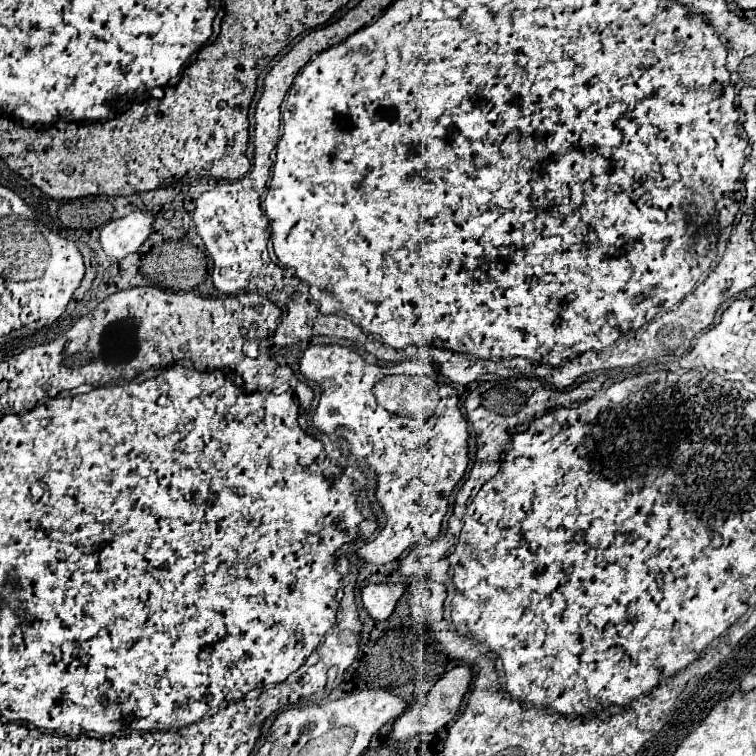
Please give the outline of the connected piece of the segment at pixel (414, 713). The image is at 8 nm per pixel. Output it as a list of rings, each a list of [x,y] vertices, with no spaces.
[[[454,667],[454,669],[450,669],[432,687],[432,691],[426,695],[424,701],[422,699],[416,701],[416,705],[412,709],[408,709],[404,715],[400,715],[396,719],[390,737],[392,739],[406,739],[406,737],[414,737],[414,735],[420,735],[420,733],[436,733],[438,729],[446,727],[454,719],[454,715],[458,713],[460,703],[462,703],[466,691],[470,689],[470,683],[472,683],[472,669],[470,667]]]

